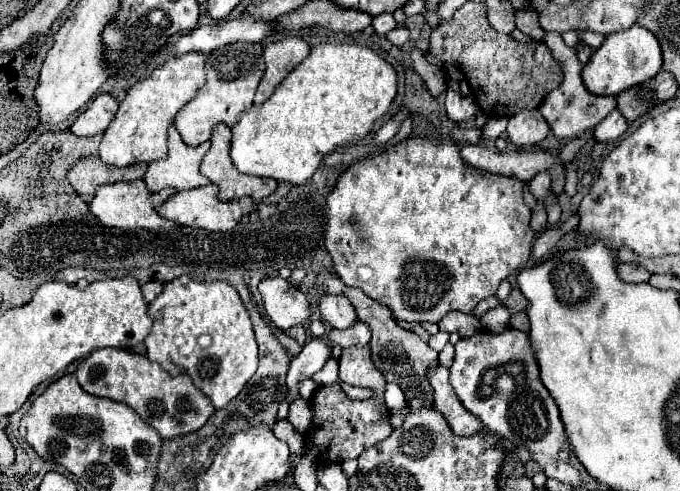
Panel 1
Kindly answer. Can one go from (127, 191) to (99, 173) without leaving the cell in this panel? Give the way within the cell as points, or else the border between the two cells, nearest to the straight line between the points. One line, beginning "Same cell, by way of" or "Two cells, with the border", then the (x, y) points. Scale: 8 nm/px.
Two cells, with the border (88, 203), (91, 203), (94, 200), (96, 189), (99, 186), (104, 186), (107, 184), (116, 184), (117, 182), (132, 182), (135, 180), (143, 179)

